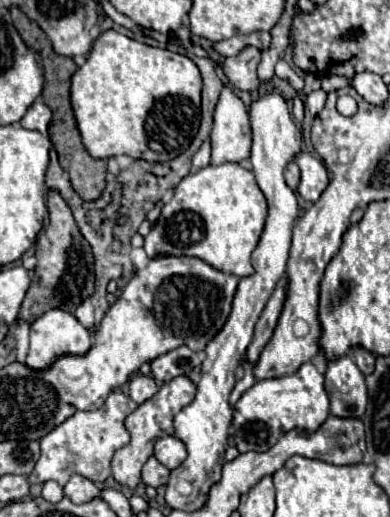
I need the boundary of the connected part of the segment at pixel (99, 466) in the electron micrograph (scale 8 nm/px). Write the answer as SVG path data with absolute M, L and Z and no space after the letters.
M119 389L111 391L105 405L101 409L95 411L77 411L75 415L71 415L67 421L63 421L61 425L57 425L51 433L47 433L41 439L41 457L33 469L33 473L29 475L29 483L45 483L49 479L57 481L59 485L65 485L69 481L69 477L75 473L85 475L87 479L91 479L93 483L103 483L109 475L111 475L111 457L119 447L125 447L129 443L129 433L123 425L125 417L133 411L133 401Z

